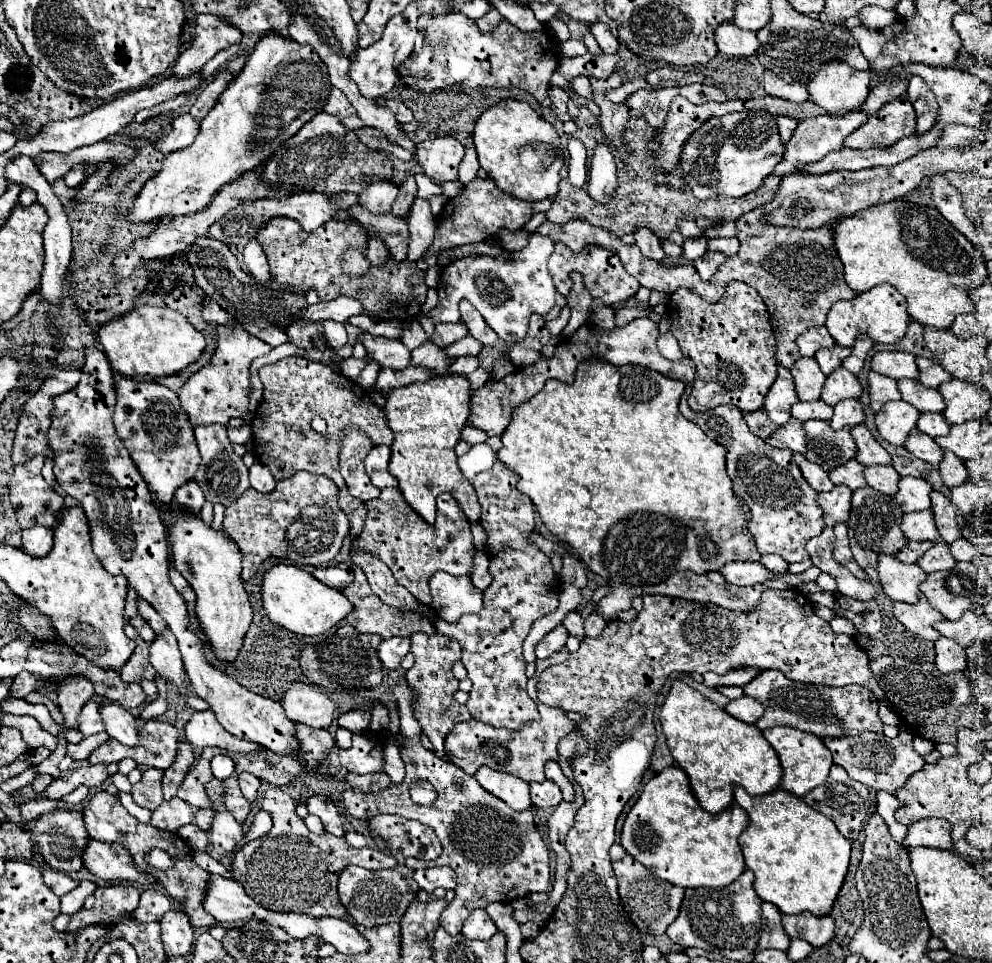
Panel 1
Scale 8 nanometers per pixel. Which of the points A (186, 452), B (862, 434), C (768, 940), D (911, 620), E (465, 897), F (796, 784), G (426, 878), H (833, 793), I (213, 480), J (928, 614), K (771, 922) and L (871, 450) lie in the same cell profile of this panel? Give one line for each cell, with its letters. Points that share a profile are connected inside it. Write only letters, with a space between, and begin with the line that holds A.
A
B L
C K
D J
E
F
G
H
I

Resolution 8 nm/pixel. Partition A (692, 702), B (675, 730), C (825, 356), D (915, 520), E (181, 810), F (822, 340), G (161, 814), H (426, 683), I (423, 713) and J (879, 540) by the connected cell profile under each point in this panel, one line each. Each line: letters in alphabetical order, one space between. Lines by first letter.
A B
C
D
E G
F
H I
J

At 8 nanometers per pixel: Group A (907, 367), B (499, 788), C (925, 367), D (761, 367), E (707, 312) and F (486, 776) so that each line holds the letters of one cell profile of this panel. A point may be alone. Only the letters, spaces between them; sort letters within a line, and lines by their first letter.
A
B F
C
D E

